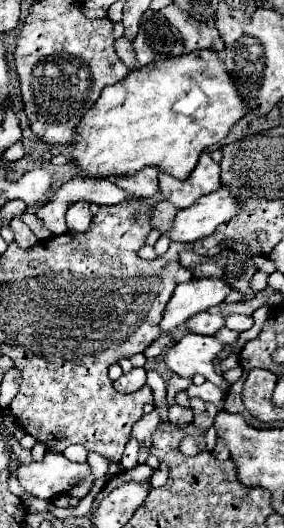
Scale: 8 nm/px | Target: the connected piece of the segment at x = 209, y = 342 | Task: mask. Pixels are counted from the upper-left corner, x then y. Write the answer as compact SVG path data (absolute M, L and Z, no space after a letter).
M189 333L181 341L177 341L165 355L167 367L177 373L179 377L191 379L193 375L203 375L207 381L213 381L221 389L227 389L221 375L215 373L215 357L229 347L227 343L219 341L217 337L195 335Z

